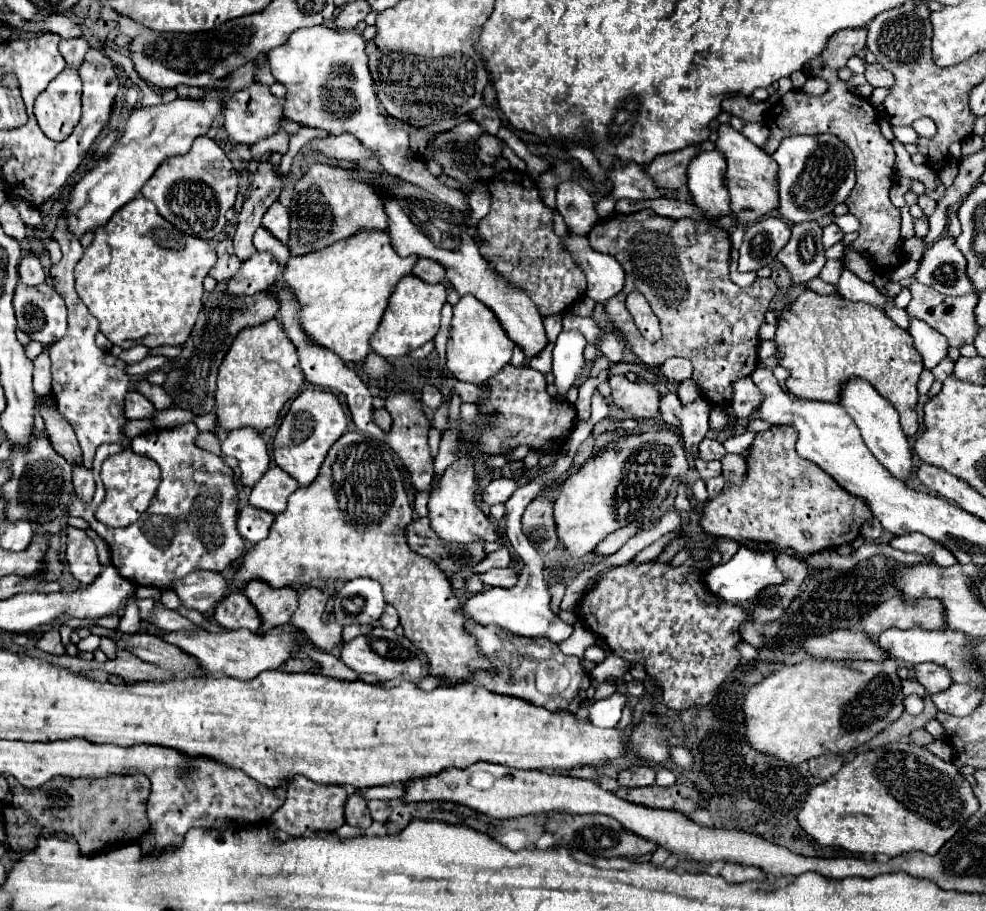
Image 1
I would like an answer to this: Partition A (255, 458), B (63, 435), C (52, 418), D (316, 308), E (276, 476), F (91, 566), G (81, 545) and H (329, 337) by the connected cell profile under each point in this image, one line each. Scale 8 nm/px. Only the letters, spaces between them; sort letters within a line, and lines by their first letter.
A
B C
D H
E
F G

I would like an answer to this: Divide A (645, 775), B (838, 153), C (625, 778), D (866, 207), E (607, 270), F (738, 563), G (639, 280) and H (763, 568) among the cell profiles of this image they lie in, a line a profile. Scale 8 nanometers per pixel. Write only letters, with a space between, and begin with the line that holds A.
A C
B
D
E
F H
G

